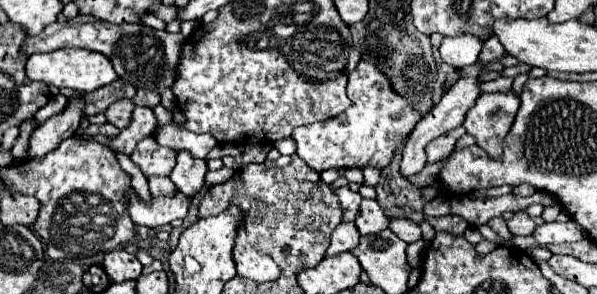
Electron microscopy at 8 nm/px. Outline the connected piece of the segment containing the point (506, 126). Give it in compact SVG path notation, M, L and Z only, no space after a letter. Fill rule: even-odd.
M510 92L480 94L476 104L466 112L464 128L476 138L476 144L484 148L492 158L502 154L502 142L508 134L514 116L520 108L520 98Z

